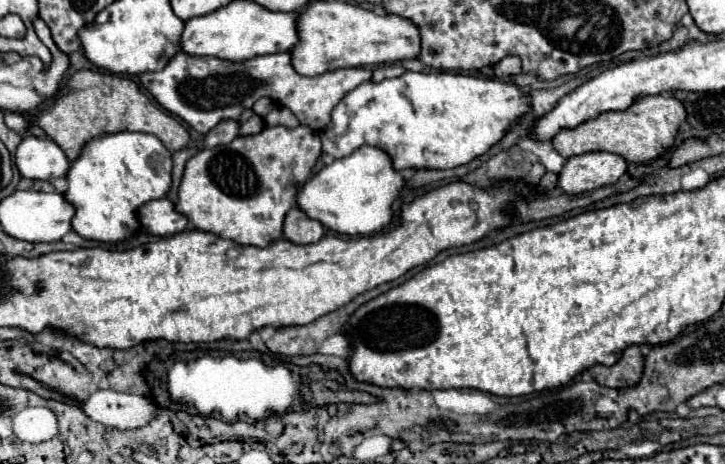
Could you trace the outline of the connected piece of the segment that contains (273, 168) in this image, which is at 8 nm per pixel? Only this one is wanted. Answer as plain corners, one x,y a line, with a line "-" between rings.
266,126
262,132
252,136
238,136
226,146
216,148
204,148
198,154
194,154
184,168
182,182
178,186
178,200
174,208
182,212
190,226
202,232
216,234
218,238
228,238
238,244
254,244
254,246
266,246
270,238
282,236
282,226
288,210
296,204
296,186
306,182
310,178
314,164
318,162
322,154
320,134
312,130
310,126

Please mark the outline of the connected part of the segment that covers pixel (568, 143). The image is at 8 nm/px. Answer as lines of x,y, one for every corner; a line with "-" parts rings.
670,94
644,96
644,98
636,100
632,106
628,106
626,110
602,112
596,118
590,118
590,120
578,124
576,128
560,130
552,138
552,146
564,158
572,158
572,156
594,152
594,150
604,150
604,152
620,154
628,162
642,164
646,160
660,156
674,144
678,126
684,122
684,118
686,118
684,106

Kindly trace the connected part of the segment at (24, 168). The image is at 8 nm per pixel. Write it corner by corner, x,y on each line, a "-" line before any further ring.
24,136
18,144
14,164
24,178
30,180
54,180
68,172
70,162
62,154
60,146
54,146
50,138

